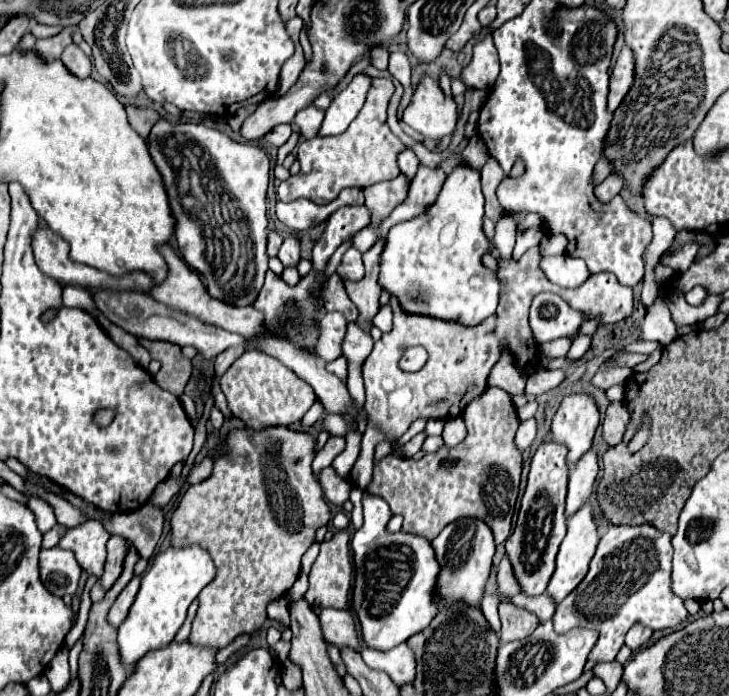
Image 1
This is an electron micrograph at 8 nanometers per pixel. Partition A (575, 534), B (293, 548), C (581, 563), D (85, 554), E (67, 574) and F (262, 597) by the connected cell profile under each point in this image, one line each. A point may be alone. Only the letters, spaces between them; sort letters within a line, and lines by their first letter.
A C
B F
D
E

